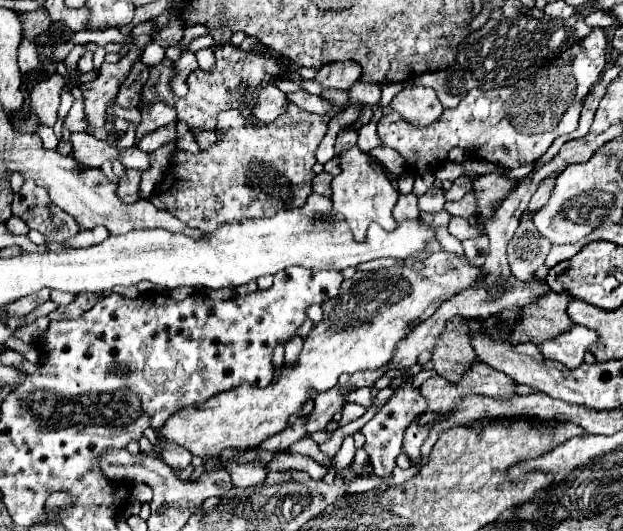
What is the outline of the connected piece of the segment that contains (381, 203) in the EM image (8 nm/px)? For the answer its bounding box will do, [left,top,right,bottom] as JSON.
[332,146,398,240]

